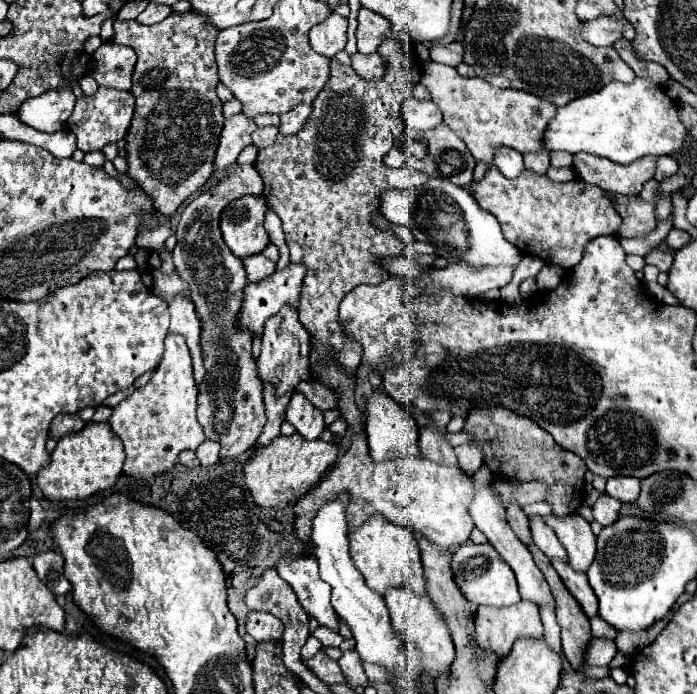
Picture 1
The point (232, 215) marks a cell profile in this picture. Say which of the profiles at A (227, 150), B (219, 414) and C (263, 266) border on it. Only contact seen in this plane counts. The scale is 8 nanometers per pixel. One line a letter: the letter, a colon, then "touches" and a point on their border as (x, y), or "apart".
A: apart
B: touches (220, 228)
C: touches (252, 254)

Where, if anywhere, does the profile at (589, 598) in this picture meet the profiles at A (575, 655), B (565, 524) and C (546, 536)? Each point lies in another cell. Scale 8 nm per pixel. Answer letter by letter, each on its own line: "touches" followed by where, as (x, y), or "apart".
A: touches (569, 590)
B: touches (574, 568)
C: touches (559, 558)

